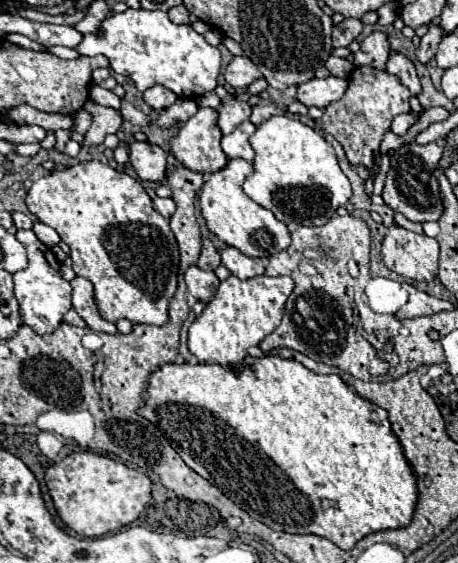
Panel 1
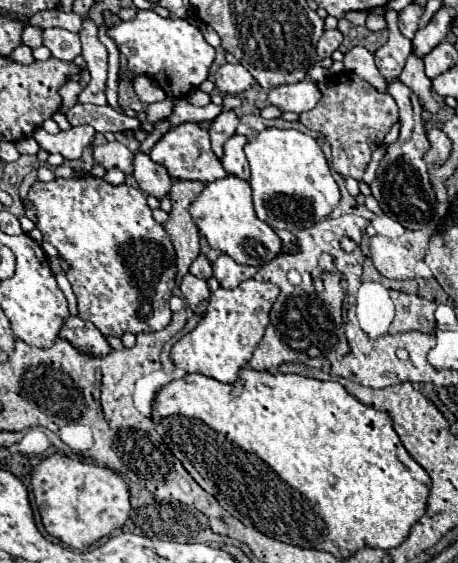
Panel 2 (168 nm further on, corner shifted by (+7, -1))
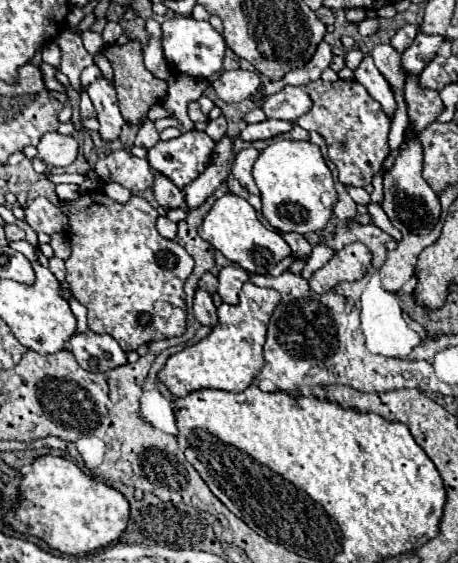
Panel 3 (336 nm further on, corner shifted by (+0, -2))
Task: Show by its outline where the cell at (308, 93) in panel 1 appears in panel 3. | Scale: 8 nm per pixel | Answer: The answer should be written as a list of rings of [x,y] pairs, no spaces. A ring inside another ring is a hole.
[[[286,86],[280,92],[266,98],[262,104],[262,110],[268,118],[294,122],[296,118],[306,114],[310,106],[312,106],[312,100],[302,86]]]

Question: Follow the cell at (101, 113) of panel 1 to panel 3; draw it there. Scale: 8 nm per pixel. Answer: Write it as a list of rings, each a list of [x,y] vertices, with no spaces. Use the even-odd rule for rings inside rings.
[[[50,132],[42,136],[36,146],[36,158],[48,166],[68,166],[78,156],[78,142],[72,136],[62,136],[58,132]]]

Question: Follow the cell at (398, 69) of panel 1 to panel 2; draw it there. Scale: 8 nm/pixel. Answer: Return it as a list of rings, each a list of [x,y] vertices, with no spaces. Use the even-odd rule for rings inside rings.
[[[393,79],[387,85],[387,91],[397,101],[401,133],[399,133],[399,139],[389,145],[385,157],[379,163],[377,177],[369,187],[385,215],[399,221],[405,229],[417,231],[417,229],[423,229],[433,219],[435,209],[437,209],[437,199],[435,199],[433,185],[427,175],[427,165],[423,163],[423,155],[427,153],[427,147],[431,145],[427,143],[427,133],[423,129],[423,117],[421,117],[423,109],[421,109],[419,97],[401,79]]]

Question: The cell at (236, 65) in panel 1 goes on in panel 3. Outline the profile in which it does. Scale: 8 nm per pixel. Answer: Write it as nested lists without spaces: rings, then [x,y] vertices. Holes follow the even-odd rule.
[[[248,70],[222,72],[222,76],[212,82],[218,98],[228,104],[242,102],[244,98],[252,98],[258,92],[260,84],[262,84],[260,76],[256,72],[248,72]]]

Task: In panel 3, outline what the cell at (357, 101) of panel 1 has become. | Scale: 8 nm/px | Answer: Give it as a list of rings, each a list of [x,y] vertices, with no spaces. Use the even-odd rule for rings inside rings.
[[[316,80],[306,84],[304,92],[310,96],[312,108],[298,118],[298,126],[304,130],[316,130],[324,138],[328,146],[328,158],[338,168],[338,180],[344,186],[368,186],[388,156],[390,118],[356,80]]]

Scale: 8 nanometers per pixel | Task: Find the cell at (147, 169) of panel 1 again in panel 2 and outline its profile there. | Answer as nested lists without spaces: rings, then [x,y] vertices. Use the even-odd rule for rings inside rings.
[[[137,151],[135,159],[133,159],[133,177],[137,179],[141,191],[145,191],[147,195],[153,195],[157,199],[165,197],[171,189],[171,177],[167,175],[167,169],[155,161],[151,161],[151,157],[147,153]]]

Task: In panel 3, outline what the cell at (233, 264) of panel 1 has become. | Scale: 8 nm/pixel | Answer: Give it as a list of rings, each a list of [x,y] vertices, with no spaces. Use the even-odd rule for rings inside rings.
[[[226,266],[220,270],[218,280],[220,280],[218,294],[220,294],[222,302],[238,304],[238,290],[248,280],[248,272],[242,270],[240,266]]]

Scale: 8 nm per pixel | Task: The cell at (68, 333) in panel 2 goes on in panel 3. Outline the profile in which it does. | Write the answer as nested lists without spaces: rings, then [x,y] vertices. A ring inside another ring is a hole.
[[[84,332],[70,338],[68,350],[88,372],[110,372],[126,364],[126,354],[112,336]]]

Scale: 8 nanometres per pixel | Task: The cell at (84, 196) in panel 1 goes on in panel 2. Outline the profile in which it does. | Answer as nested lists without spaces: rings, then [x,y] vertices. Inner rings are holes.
[[[77,169],[75,173],[77,173],[77,177],[71,177],[71,179],[55,179],[51,183],[43,183],[43,181],[33,183],[25,201],[29,205],[33,205],[35,211],[37,211],[37,223],[35,225],[43,233],[43,239],[57,247],[59,257],[65,259],[69,269],[71,269],[71,271],[67,271],[67,279],[71,281],[73,291],[77,295],[79,317],[91,321],[103,335],[115,335],[115,337],[121,337],[123,331],[129,331],[129,333],[151,333],[151,331],[159,331],[159,329],[167,327],[169,321],[171,321],[171,315],[173,315],[171,309],[169,309],[169,297],[171,297],[171,289],[175,285],[175,271],[177,271],[177,267],[175,267],[175,249],[173,249],[171,239],[169,239],[167,231],[163,229],[163,225],[153,219],[151,209],[147,205],[147,197],[143,195],[141,189],[135,189],[135,187],[125,185],[125,183],[123,185],[111,185],[103,177],[95,177],[89,171],[85,171],[85,169]]]

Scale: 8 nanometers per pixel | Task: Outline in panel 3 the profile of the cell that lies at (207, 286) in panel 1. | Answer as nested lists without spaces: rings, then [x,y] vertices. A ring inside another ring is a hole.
[[[196,290],[194,296],[194,318],[202,326],[216,326],[218,316],[216,316],[216,306],[212,304],[212,296],[204,290]]]

